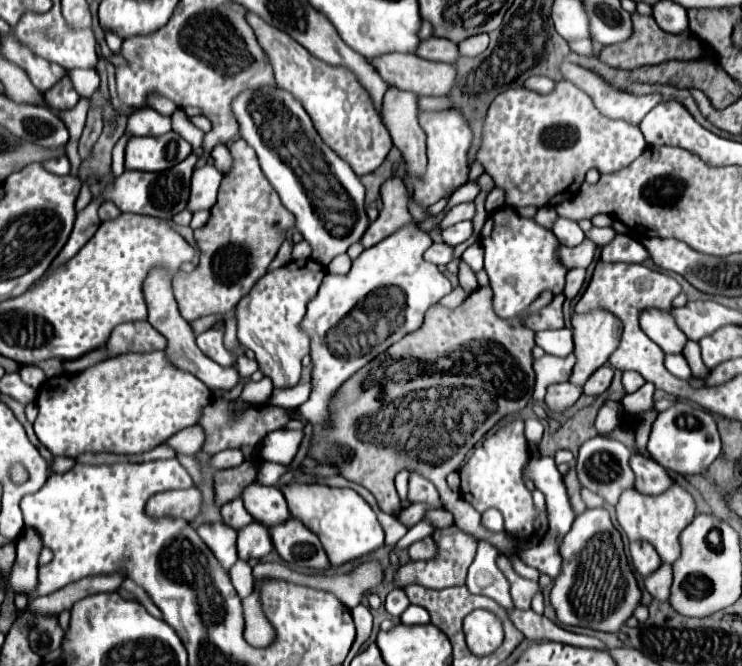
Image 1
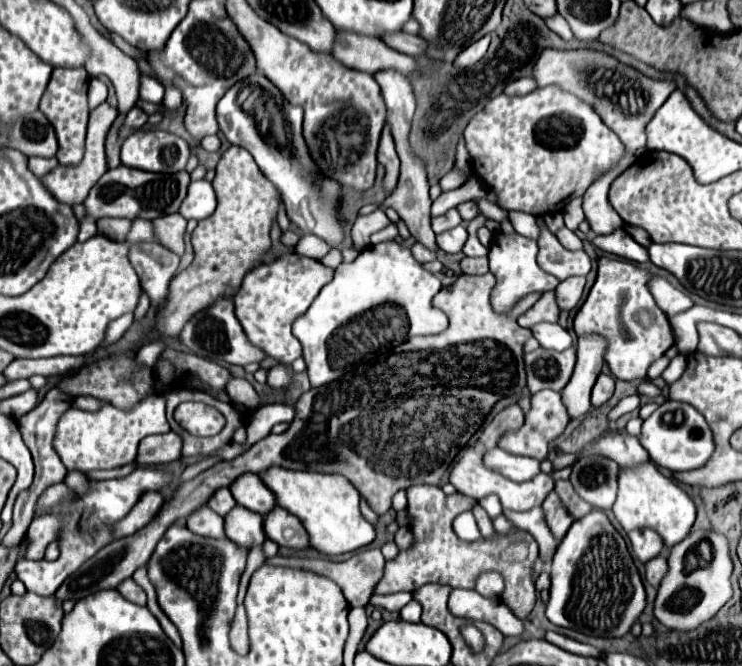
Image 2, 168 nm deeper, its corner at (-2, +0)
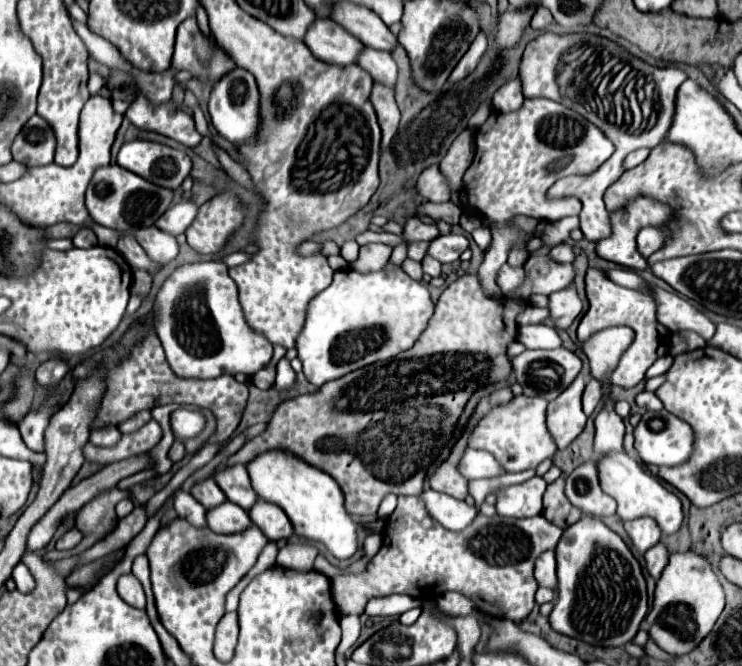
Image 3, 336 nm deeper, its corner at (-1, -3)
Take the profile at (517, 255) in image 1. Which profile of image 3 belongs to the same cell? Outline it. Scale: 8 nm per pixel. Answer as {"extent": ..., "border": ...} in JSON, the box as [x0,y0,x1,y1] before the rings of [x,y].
{"extent":[498,264,524,294],"border":[[[504,264],[498,272],[498,286],[504,294],[512,292],[514,288],[518,288],[524,282],[524,268],[512,268],[508,264]]]}

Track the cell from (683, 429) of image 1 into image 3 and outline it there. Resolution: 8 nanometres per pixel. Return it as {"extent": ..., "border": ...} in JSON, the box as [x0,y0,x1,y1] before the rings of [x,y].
{"extent":[634,410,694,466],"border":[[[668,410],[660,412],[644,412],[638,426],[634,428],[634,448],[638,450],[638,456],[642,458],[644,464],[656,464],[656,466],[676,466],[688,460],[692,454],[692,444],[694,444],[694,432],[692,428],[670,414]]]}

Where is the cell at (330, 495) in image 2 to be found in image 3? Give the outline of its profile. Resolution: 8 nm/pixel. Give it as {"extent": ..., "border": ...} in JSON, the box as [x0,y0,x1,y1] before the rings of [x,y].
{"extent":[246,452,360,558],"border":[[[266,452],[246,468],[256,494],[266,502],[280,506],[298,536],[322,542],[336,558],[350,558],[358,550],[356,532],[360,524],[346,512],[342,490],[332,476],[298,460],[298,456],[290,456],[290,452]]]}

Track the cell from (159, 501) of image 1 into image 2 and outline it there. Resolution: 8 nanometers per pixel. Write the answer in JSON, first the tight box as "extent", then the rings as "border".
{"extent":[115,493,165,537],"border":[[[145,493],[139,503],[131,509],[131,513],[115,525],[115,537],[127,537],[133,535],[135,531],[143,529],[147,523],[153,521],[153,517],[161,511],[165,505],[165,497],[161,493]]]}

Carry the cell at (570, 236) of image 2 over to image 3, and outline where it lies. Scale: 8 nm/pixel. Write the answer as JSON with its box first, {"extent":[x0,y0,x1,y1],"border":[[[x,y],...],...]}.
{"extent":[548,244,574,264],"border":[[[558,244],[558,246],[554,246],[554,248],[548,252],[548,256],[550,256],[552,260],[558,260],[558,264],[568,264],[568,262],[574,260],[572,246],[568,246],[568,244]]]}

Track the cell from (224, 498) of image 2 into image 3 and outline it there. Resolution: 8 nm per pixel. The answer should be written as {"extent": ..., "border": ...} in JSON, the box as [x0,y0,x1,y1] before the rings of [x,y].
{"extent":[190,478,226,508],"border":[[[204,478],[200,482],[196,482],[190,488],[190,494],[204,506],[204,508],[214,508],[218,504],[222,504],[226,500],[224,492],[218,488],[218,484],[214,482],[214,478]]]}

